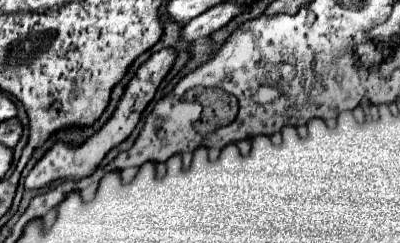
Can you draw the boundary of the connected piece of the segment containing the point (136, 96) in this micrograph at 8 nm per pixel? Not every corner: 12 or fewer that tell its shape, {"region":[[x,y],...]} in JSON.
{"region":[[154,52],[124,88],[110,120],[72,146],[54,146],[24,186],[90,176],[124,142],[174,62]]}

